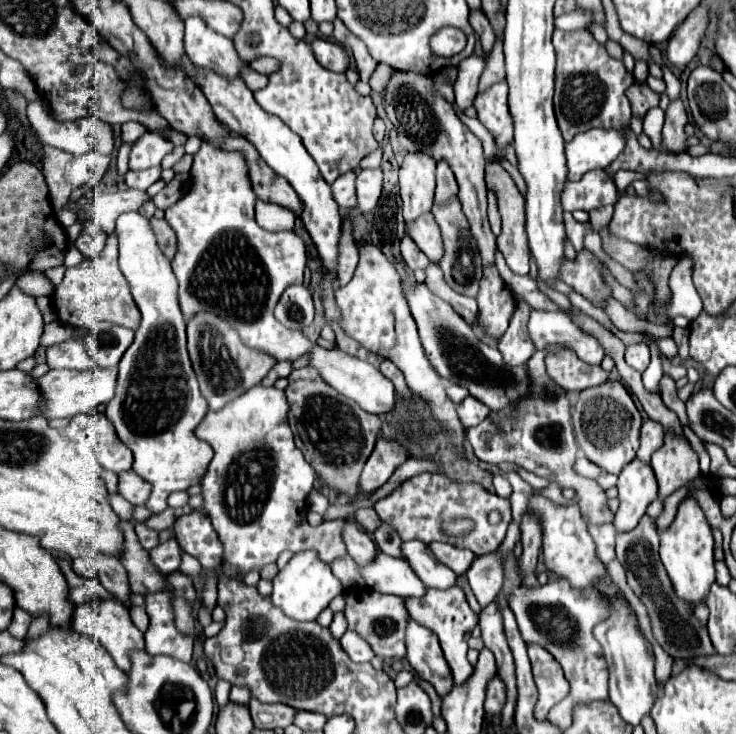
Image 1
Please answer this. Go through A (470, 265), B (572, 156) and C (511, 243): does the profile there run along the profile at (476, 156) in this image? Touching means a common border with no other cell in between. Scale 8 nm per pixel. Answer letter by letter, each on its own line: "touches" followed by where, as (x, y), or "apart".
A: touches (470, 232)
B: apart
C: touches (484, 175)

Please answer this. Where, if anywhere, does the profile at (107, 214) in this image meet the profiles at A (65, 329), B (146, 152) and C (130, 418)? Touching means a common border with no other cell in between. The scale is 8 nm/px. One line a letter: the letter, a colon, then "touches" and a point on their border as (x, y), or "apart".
A: apart
B: apart
C: touches (122, 213)

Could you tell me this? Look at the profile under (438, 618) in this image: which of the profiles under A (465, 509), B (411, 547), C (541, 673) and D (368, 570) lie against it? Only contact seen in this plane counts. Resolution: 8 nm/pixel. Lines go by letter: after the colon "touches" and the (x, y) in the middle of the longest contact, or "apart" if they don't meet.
A: apart
B: touches (440, 588)
C: apart
D: touches (416, 596)

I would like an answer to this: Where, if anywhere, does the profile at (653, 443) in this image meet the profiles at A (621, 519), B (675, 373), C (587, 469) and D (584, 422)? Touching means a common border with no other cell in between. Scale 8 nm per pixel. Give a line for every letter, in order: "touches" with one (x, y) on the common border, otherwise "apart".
A: touches (642, 462)
B: apart
C: apart
D: touches (638, 440)

